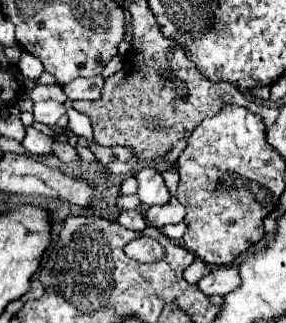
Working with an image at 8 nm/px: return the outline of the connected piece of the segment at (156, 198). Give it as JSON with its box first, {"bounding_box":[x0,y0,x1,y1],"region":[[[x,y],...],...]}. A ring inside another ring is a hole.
{"bounding_box":[135,167,169,207],"region":[[[143,167],[141,171],[135,173],[135,179],[139,181],[137,195],[143,203],[143,207],[153,207],[153,205],[165,205],[169,201],[169,191],[163,181],[163,175],[155,167]]]}

